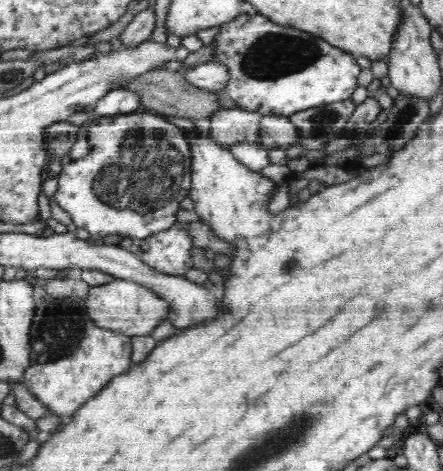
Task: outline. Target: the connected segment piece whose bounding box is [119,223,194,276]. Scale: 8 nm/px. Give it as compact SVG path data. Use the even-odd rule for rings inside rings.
M178 223L145 239L126 237L119 245L162 274L184 276L193 268L194 241Z

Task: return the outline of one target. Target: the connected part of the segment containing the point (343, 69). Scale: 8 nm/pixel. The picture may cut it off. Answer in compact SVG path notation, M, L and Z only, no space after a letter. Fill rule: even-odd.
M259 12L252 16L248 13L240 14L232 22L219 25L219 33L212 42L212 54L212 62L218 62L228 69L229 80L225 94L232 98L238 107L264 115L290 117L301 110L348 100L359 85L358 76L361 69L354 54L332 46L308 32L276 24Z

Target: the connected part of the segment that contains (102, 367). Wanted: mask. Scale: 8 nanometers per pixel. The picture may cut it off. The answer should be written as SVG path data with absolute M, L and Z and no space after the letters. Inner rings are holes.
M47 295L45 298L35 300L35 304L35 318L29 331L30 366L24 372L24 384L37 400L50 409L50 412L60 417L72 418L76 410L80 410L80 407L84 406L90 398L96 397L96 394L99 394L114 376L120 376L130 370L131 338L96 326L87 318L81 306L82 302L76 296L52 298Z

